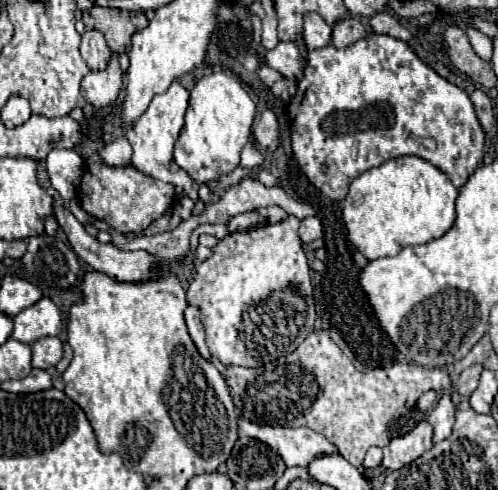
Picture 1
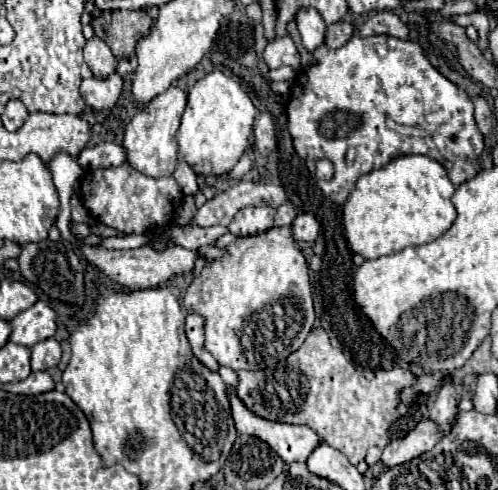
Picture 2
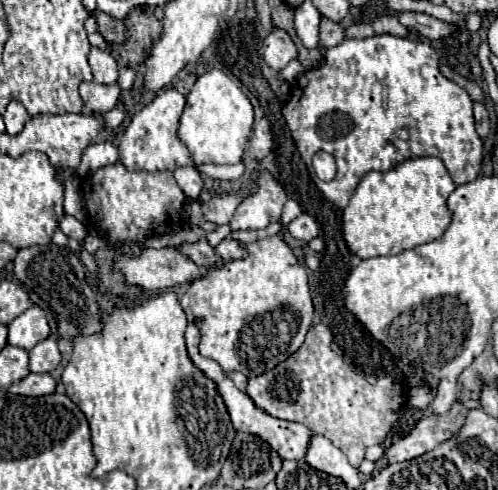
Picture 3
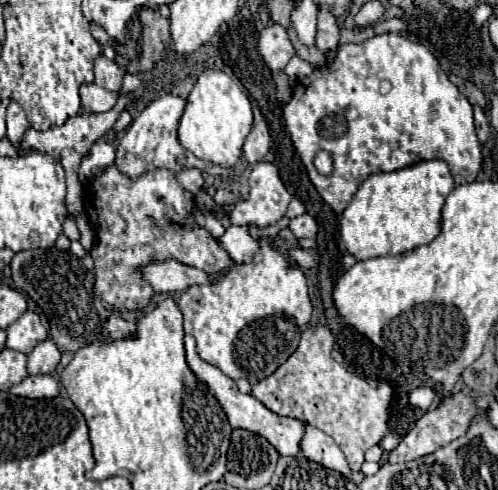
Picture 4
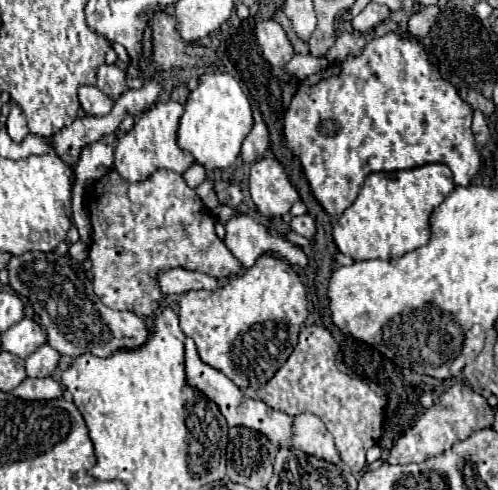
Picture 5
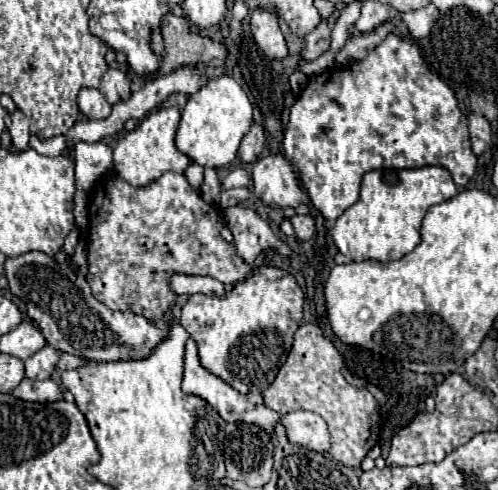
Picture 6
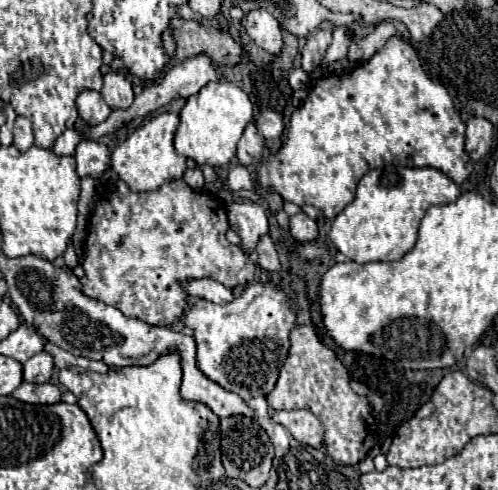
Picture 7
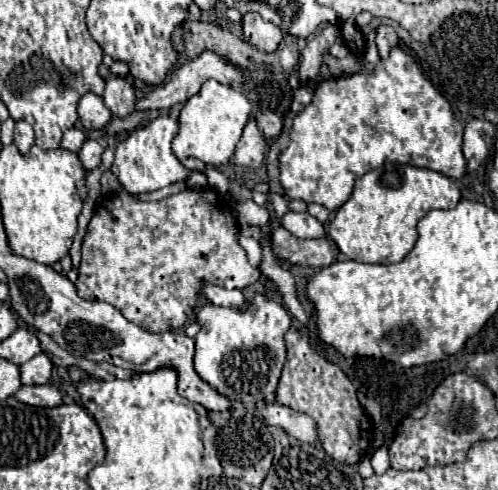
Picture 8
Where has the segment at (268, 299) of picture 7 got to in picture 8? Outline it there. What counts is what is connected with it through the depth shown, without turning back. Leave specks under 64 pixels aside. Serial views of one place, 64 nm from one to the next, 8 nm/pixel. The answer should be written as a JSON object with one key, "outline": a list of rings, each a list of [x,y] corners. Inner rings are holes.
{"outline":[[[256,294],[244,312],[204,304],[196,312],[196,322],[202,324],[202,330],[194,338],[196,374],[230,402],[248,406],[260,400],[270,400],[276,392],[276,384],[286,360],[284,334],[290,328],[288,310],[268,300],[264,294]]]}

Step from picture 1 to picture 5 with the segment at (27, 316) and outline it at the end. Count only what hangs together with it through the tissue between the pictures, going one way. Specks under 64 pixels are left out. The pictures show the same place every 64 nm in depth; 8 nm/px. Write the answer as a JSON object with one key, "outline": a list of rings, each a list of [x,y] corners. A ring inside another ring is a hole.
{"outline":[[[32,318],[20,320],[20,324],[14,324],[8,332],[2,334],[2,350],[20,358],[30,356],[42,344],[46,344],[46,332]]]}

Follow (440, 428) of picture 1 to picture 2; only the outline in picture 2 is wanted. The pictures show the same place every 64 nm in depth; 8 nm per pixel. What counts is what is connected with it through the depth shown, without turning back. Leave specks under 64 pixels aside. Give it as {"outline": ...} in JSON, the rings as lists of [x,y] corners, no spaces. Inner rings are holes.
{"outline":[[[444,382],[438,390],[436,400],[430,404],[430,418],[438,424],[450,424],[458,412],[456,386],[454,382]]]}

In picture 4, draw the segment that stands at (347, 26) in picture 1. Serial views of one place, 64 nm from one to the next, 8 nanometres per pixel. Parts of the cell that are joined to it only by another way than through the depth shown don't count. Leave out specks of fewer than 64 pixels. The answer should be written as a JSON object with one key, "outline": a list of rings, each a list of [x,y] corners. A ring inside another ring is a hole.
{"outline":[[[318,4],[318,32],[316,32],[316,48],[320,52],[328,52],[338,46],[340,28],[336,24],[336,16],[328,10],[328,6]]]}

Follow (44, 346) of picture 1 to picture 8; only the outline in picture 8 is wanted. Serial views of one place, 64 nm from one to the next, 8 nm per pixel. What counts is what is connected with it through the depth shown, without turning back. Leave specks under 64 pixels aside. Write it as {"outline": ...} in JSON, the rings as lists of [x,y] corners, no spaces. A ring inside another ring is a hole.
{"outline":[[[38,354],[20,366],[20,378],[22,378],[22,384],[26,386],[48,384],[50,372],[52,372],[52,362],[44,354]]]}

